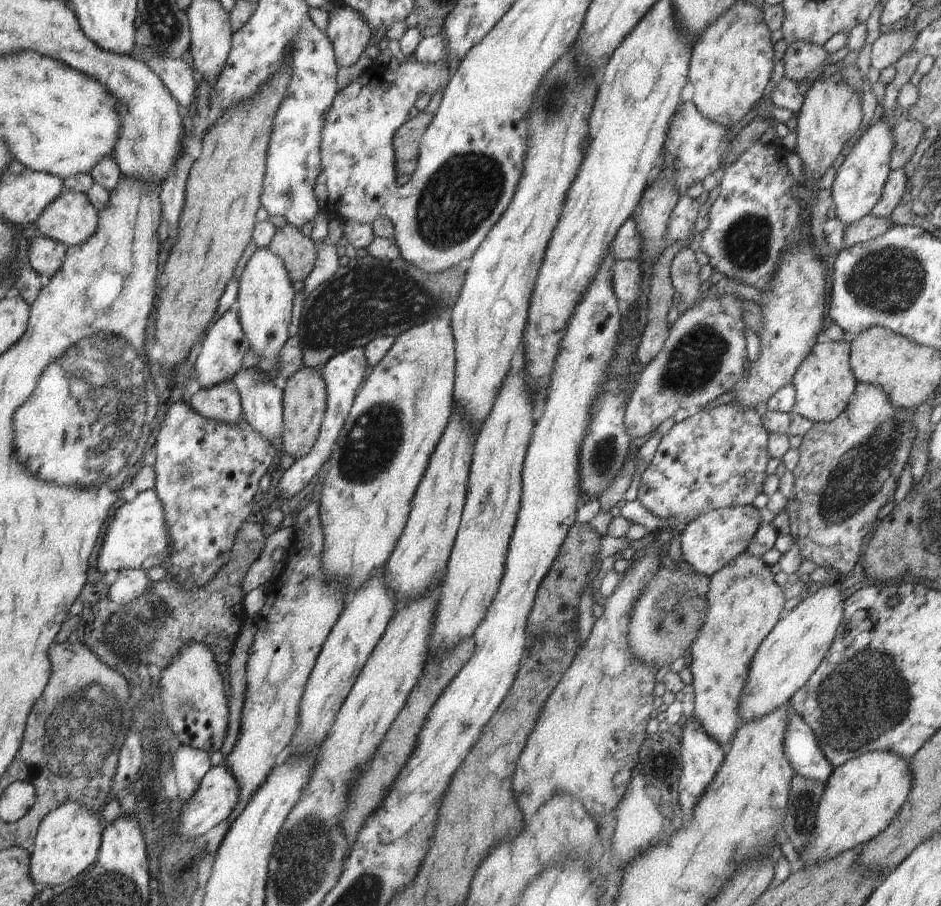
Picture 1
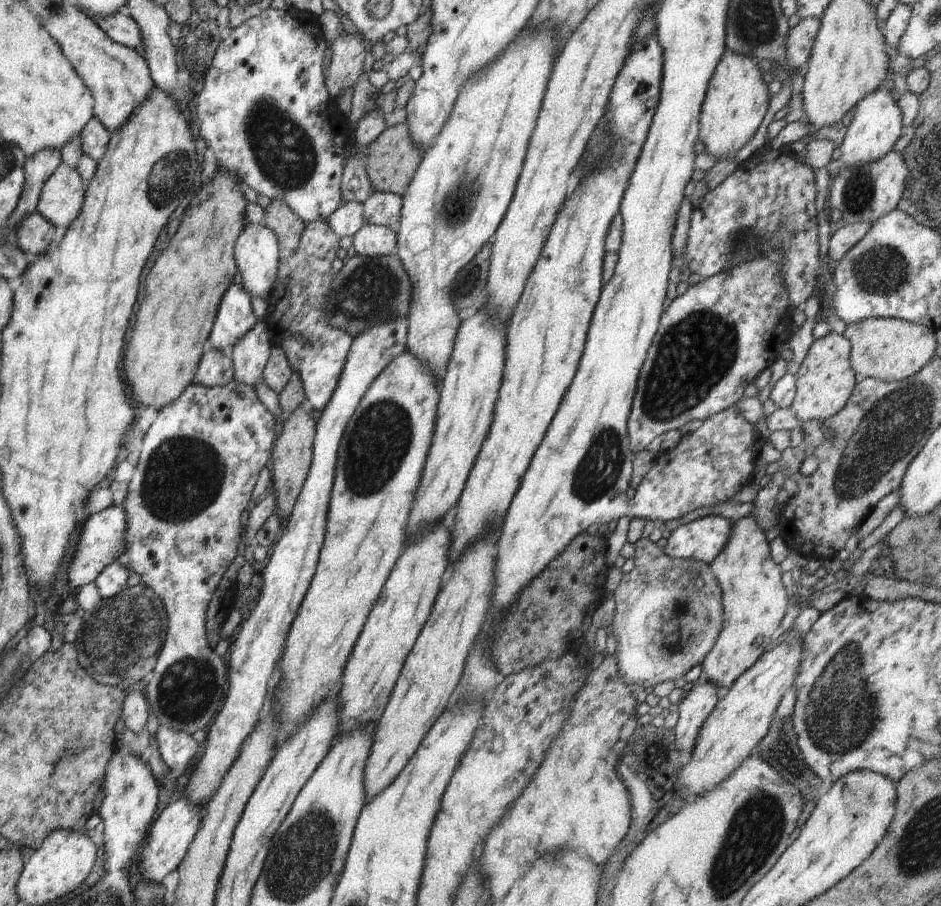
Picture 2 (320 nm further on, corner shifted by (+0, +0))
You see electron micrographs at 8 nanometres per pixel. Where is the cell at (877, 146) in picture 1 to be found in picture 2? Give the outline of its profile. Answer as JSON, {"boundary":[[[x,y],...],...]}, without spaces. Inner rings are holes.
{"boundary":[[[880,86],[856,103],[853,119],[847,126],[846,136],[840,146],[842,155],[837,165],[851,167],[872,162],[893,150],[904,128],[902,111],[897,101],[892,98],[893,94],[886,87]]]}

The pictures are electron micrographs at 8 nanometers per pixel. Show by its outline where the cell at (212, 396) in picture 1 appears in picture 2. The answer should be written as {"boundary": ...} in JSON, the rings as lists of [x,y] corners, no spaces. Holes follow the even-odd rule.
{"boundary":[[[207,343],[203,348],[203,355],[193,383],[215,387],[216,385],[225,385],[234,378],[233,360],[229,353]]]}

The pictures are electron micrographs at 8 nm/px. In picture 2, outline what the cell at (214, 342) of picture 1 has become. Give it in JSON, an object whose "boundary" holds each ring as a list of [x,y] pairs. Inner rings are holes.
{"boundary":[[[232,284],[221,299],[207,343],[229,352],[231,346],[241,340],[257,320],[247,291],[242,285]]]}

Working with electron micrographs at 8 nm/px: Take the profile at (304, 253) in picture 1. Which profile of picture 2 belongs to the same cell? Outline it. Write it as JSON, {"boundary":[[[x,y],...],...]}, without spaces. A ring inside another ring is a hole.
{"boundary":[[[272,199],[265,209],[265,225],[276,235],[280,250],[293,251],[299,243],[305,222],[286,204],[284,199]]]}

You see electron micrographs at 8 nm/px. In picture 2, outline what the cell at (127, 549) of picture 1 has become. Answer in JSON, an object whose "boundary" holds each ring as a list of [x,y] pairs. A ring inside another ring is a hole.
{"boundary":[[[113,505],[106,510],[90,515],[82,528],[74,559],[67,570],[67,589],[80,588],[89,582],[94,582],[105,566],[116,563],[117,556],[125,551],[123,539],[125,522],[126,517],[122,506]]]}

